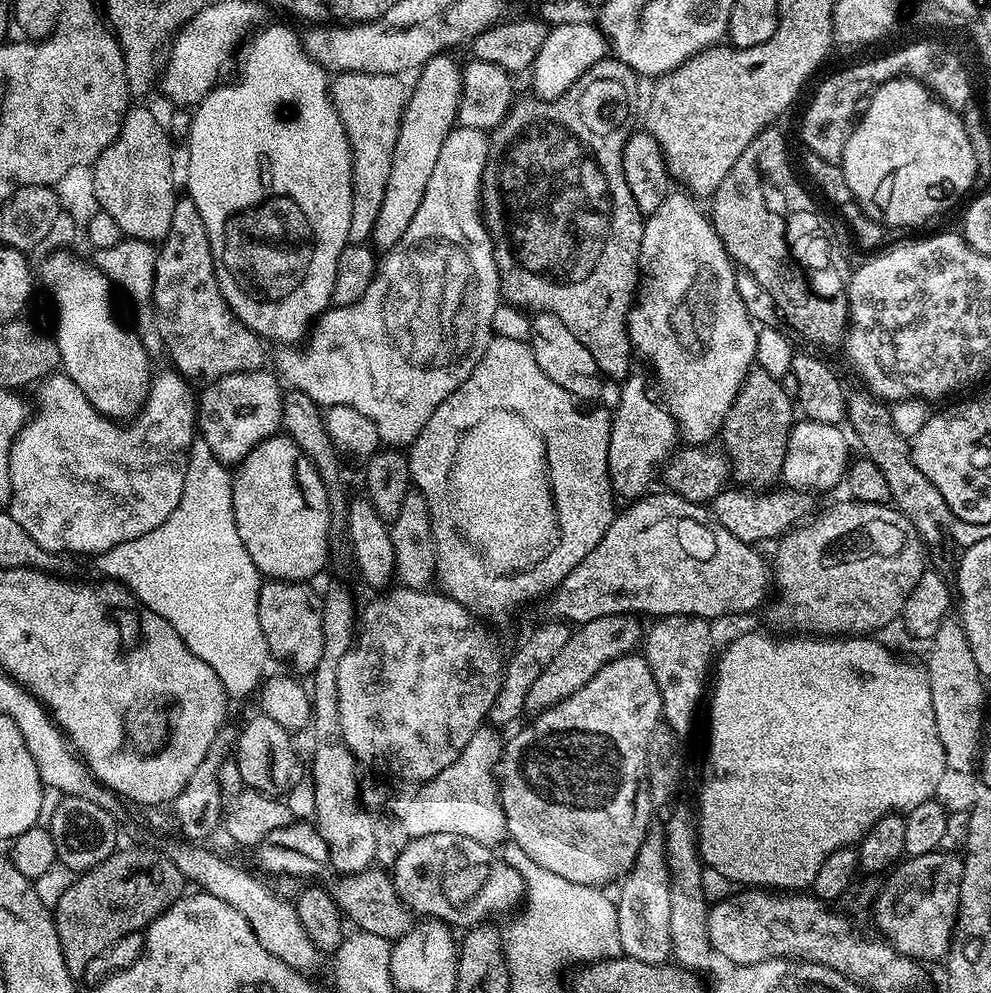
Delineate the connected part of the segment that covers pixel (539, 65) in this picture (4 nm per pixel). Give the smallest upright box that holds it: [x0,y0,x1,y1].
[530,23,606,102]

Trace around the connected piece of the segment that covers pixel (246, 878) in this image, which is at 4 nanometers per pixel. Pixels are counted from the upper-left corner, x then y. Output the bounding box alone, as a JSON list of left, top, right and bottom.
[196,852,322,974]

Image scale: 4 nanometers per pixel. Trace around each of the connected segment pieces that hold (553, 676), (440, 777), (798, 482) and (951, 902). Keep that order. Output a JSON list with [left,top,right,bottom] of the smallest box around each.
[[524,615,642,717],[404,731,509,846],[781,418,852,492],[874,850,964,961]]

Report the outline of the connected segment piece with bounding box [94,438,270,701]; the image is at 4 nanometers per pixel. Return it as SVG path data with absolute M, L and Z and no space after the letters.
M201 438L193 439L188 450L188 469L184 475L182 498L178 506L162 526L142 534L131 544L95 553L96 568L101 577L128 587L143 607L156 617L166 618L173 633L194 650L194 654L218 674L218 682L233 701L240 700L259 689L265 679L264 667L270 661L266 634L262 634L262 622L258 618L258 594L262 577L254 566L246 546L242 546L242 534L238 534L238 522L234 522L234 498L229 465L223 464Z

